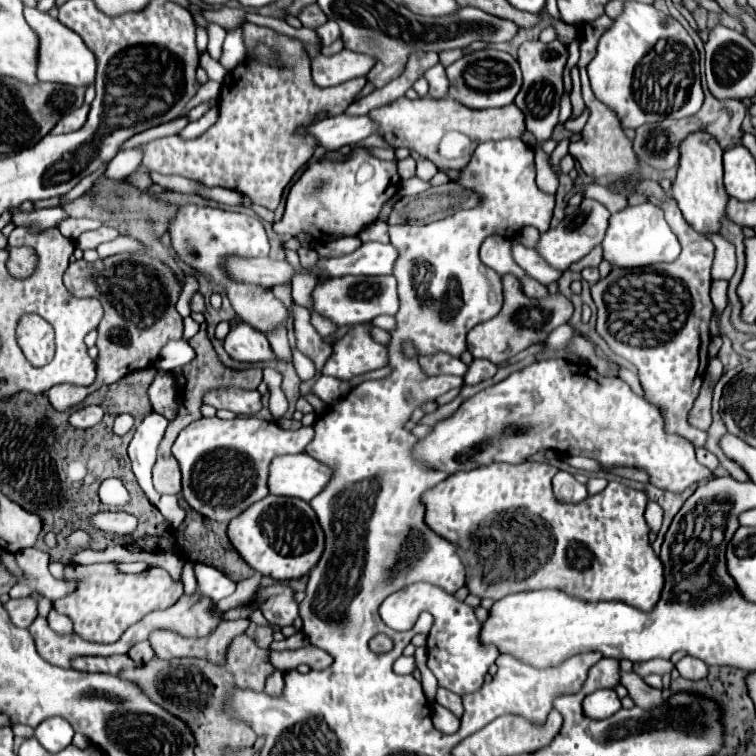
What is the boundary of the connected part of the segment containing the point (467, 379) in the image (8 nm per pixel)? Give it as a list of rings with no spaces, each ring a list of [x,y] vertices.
[[[474,359],[470,365],[468,365],[468,371],[464,373],[464,385],[476,385],[484,379],[490,379],[494,377],[496,373],[496,365],[488,359]]]

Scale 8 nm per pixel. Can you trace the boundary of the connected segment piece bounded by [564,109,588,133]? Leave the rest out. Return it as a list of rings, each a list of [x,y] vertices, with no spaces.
[[[584,109],[584,113],[582,113],[580,117],[576,117],[576,119],[568,119],[564,125],[566,125],[568,131],[572,131],[572,133],[580,133],[586,121],[588,121],[588,109]]]

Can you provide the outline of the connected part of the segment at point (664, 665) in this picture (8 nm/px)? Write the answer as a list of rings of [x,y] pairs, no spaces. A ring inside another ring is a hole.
[[[656,658],[639,666],[635,663],[633,665],[633,670],[638,672],[641,675],[640,677],[644,678],[646,675],[655,673],[661,676],[670,674],[674,667],[674,664],[670,660]]]

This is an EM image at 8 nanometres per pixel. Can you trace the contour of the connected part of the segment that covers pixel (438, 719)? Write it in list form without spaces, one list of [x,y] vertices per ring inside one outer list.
[[[432,703],[432,719],[434,719],[434,727],[445,734],[453,734],[460,727],[460,719],[438,703]]]

